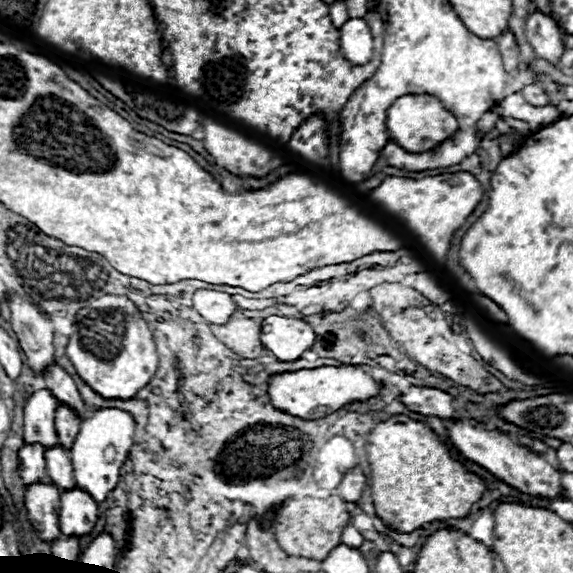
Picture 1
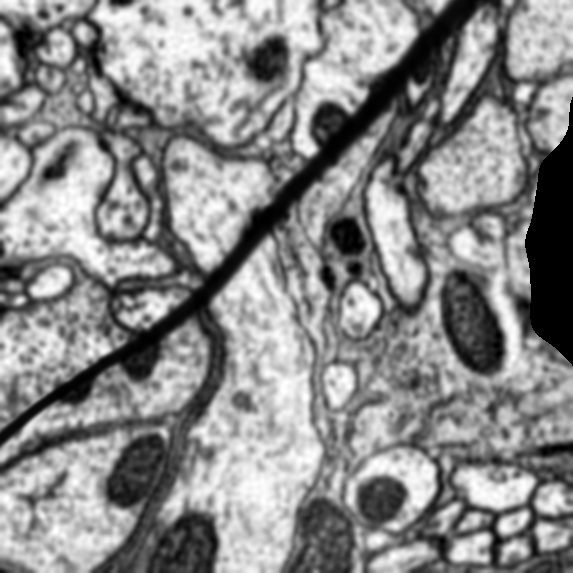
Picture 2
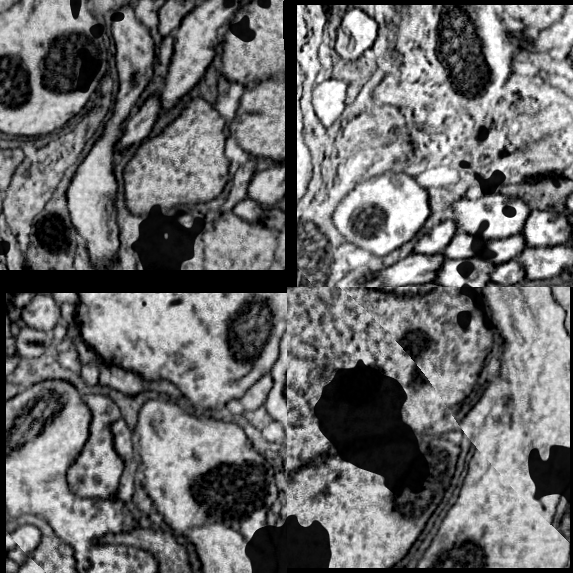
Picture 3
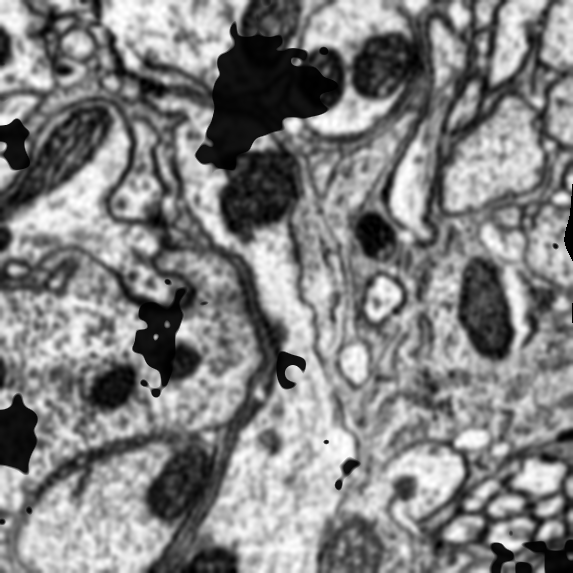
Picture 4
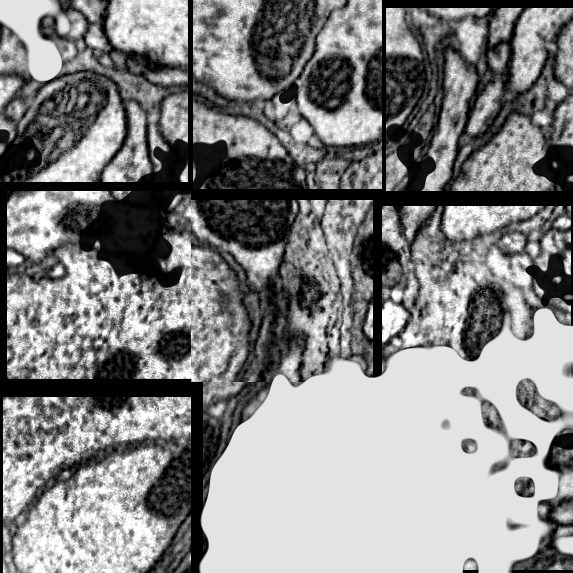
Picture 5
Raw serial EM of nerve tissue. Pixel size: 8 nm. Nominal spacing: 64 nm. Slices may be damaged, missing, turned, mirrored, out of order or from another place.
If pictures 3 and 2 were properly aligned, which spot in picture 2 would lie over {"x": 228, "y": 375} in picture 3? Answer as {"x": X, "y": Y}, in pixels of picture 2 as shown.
{"x": 249, "y": 105}

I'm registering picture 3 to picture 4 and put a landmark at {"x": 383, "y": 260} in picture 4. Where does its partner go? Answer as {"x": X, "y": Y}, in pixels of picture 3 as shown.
{"x": 61, "y": 259}

